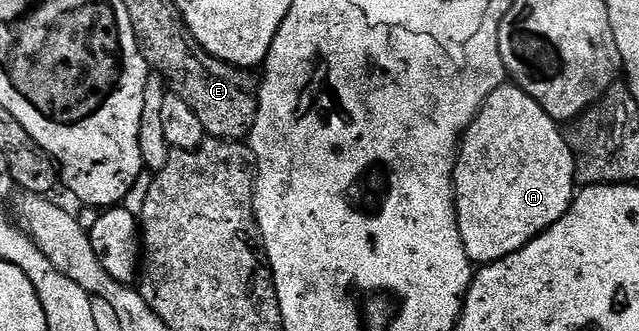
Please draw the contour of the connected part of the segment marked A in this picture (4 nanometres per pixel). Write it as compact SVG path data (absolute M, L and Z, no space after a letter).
M506 83L495 91L491 91L491 95L483 103L481 110L477 112L477 117L465 130L465 136L457 151L457 166L453 169L453 198L457 208L457 222L463 239L463 247L467 251L469 260L478 266L490 265L492 261L498 261L519 251L528 241L535 240L544 229L552 227L569 210L569 205L574 199L573 180L575 180L573 153L569 150L569 142L562 126L549 117L547 111L543 111L543 107L539 107L539 103L535 103L535 99L531 99L531 95L527 95L527 91L523 91L517 85Z

